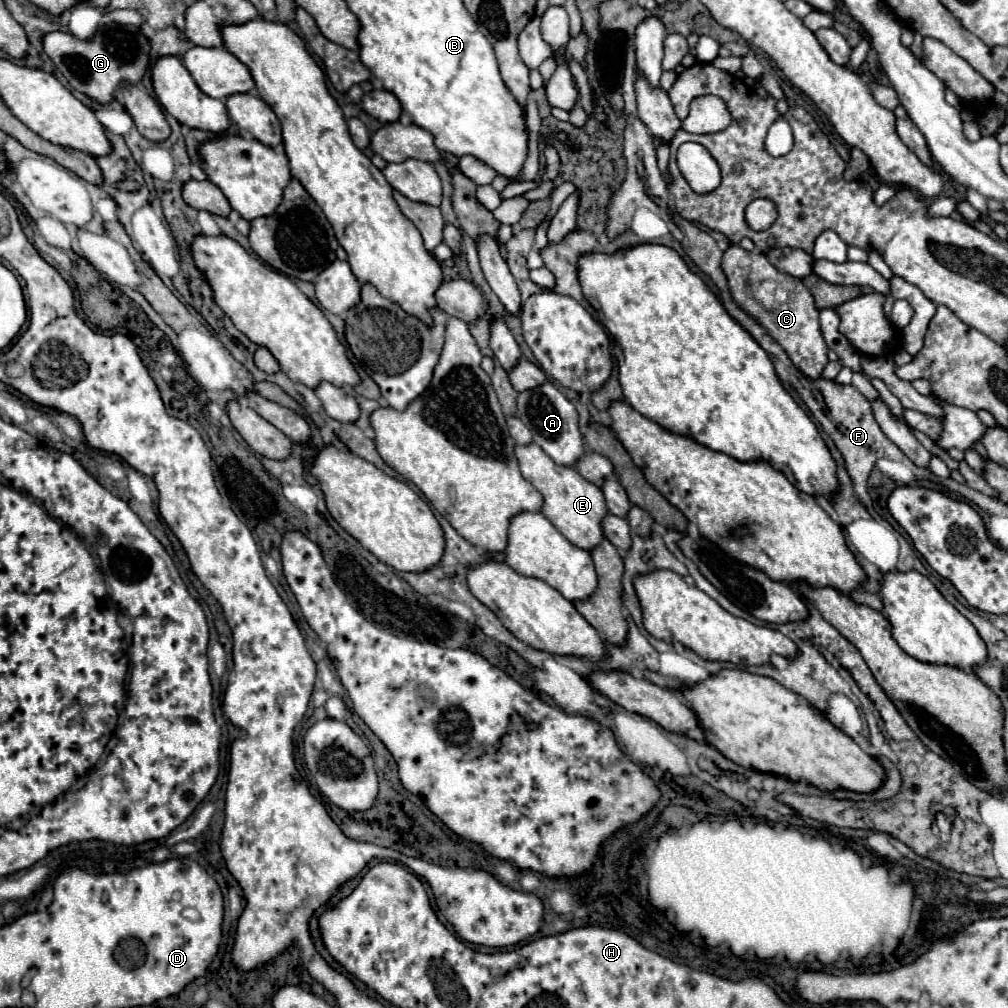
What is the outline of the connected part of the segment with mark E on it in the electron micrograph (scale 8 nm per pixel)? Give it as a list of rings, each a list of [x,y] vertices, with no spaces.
[[[515,445],[515,459],[519,461],[521,475],[543,495],[541,513],[555,525],[555,529],[567,537],[573,545],[591,551],[601,539],[601,519],[607,515],[607,505],[601,489],[591,481],[583,479],[573,467],[555,465],[539,445]]]

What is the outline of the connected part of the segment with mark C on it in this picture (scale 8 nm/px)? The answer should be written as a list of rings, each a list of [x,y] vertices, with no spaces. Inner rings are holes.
[[[729,245],[723,253],[723,273],[727,277],[733,301],[749,313],[789,355],[793,365],[809,379],[819,379],[827,365],[827,343],[819,325],[819,309],[811,291],[801,279],[779,273],[763,253],[745,251],[739,245]]]

